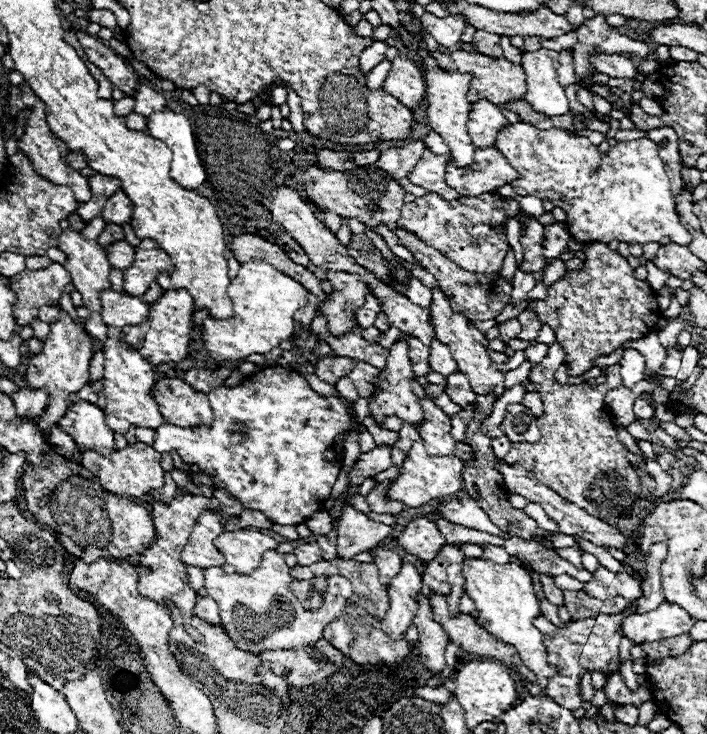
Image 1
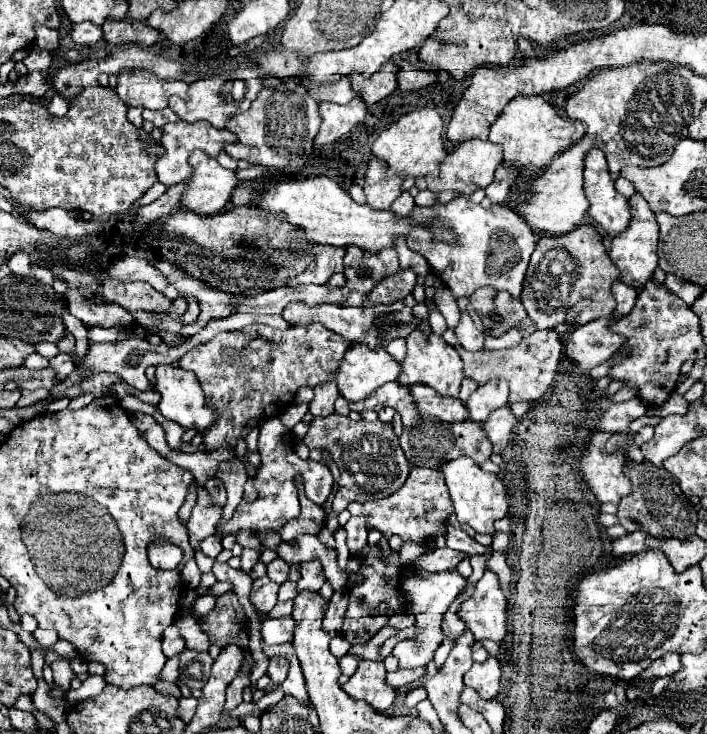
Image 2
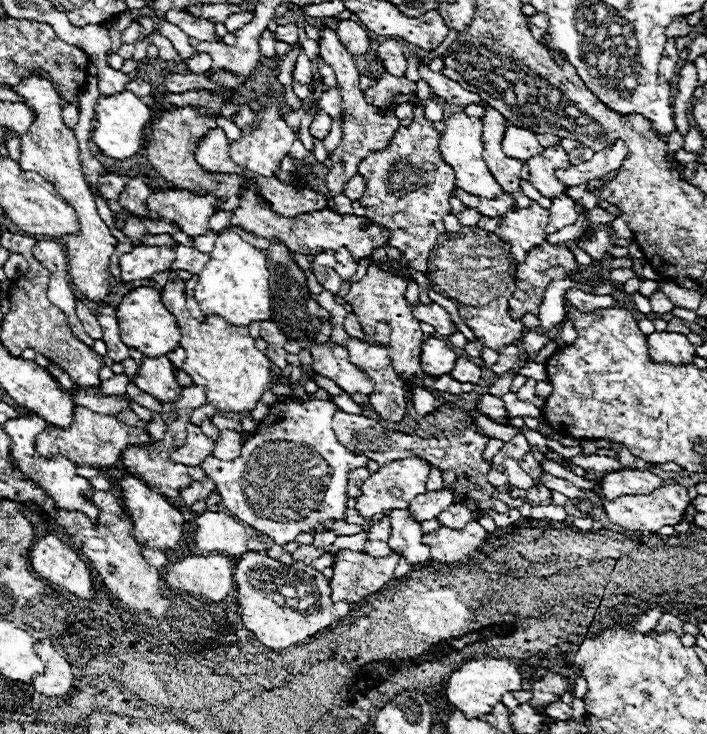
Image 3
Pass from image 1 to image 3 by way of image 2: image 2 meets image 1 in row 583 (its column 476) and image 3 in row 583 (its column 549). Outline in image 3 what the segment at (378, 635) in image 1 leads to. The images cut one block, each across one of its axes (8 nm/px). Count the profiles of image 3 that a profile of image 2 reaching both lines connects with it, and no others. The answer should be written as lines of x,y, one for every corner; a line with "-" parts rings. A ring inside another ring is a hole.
340,550
336,552
336,562
334,562
334,576
330,580
330,588
332,588
332,600
344,600
346,604
358,604
362,602
366,596
384,590
390,582
396,580
394,570
398,566
400,556
396,552
384,556
384,558
374,558
370,554
364,552
352,552
352,550

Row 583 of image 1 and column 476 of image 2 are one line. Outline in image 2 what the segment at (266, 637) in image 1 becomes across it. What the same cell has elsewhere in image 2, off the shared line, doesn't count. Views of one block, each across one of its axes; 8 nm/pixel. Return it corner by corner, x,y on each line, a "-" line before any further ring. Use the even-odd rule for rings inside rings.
456,198
456,200
450,200
448,204
438,204
432,208
416,206
410,216
414,216
414,220
424,224
428,224
432,218
438,218
444,224
448,224
458,236
458,246
450,246
446,242
434,240
422,228
416,228
408,236
408,248
424,254
434,274
440,276
442,282
446,282
446,286
454,292
454,298
468,296
484,286
506,290
512,296
522,294
530,254
534,252
534,246
536,246
536,236
530,230
530,226
510,208
498,206
498,208
486,210
480,204
474,204
466,198
-
468,314
462,316
460,324
456,326
456,336
458,336
458,342
466,348
466,350
480,350
484,348
484,334
474,326
472,318

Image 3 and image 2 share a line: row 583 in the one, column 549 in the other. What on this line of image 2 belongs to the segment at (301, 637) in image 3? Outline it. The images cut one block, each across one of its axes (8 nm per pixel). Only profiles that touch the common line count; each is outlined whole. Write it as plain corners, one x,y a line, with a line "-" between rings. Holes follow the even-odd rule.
582,224
566,236
542,236
532,252
526,274
526,290
522,290
522,304
534,322
536,330
550,330
566,322
566,308
576,304
580,296
590,296
592,304
580,312
576,322
584,324
594,318
610,316
616,308
612,284
620,280
620,270
608,256
600,234
592,224

